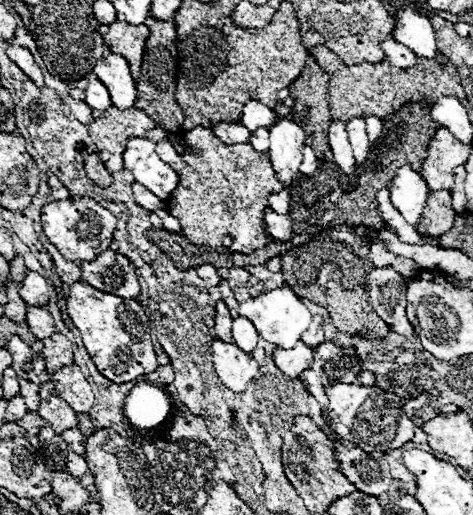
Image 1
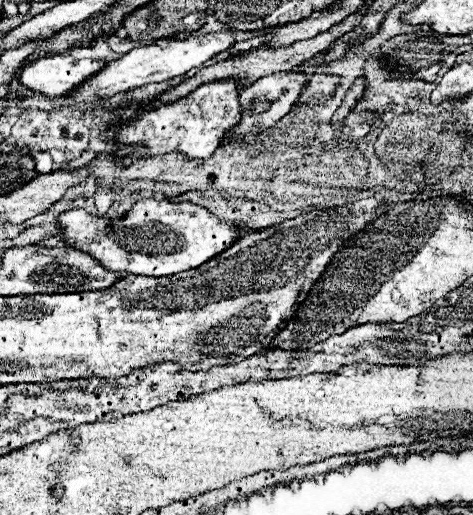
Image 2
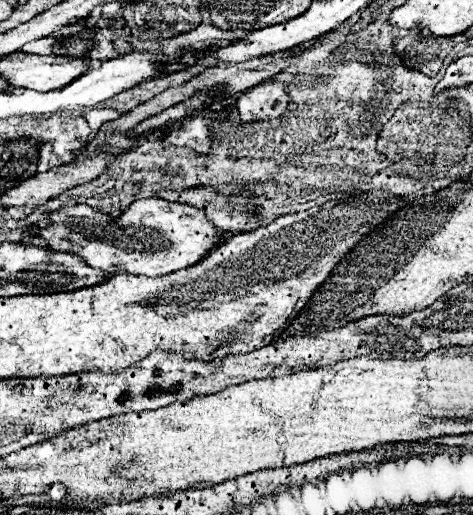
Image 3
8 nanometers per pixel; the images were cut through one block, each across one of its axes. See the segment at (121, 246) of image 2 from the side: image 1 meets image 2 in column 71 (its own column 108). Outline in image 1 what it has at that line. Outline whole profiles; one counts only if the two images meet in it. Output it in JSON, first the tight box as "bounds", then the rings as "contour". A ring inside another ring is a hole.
{"bounds":[42,198,116,260],"contour":[[[66,198],[50,202],[42,208],[42,228],[46,238],[66,260],[94,260],[110,246],[116,228],[116,216],[92,198]]]}

